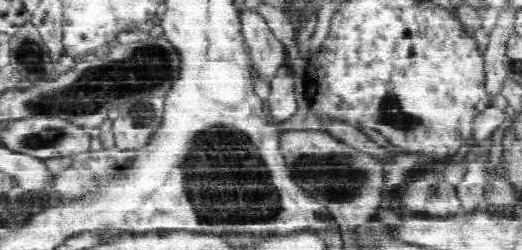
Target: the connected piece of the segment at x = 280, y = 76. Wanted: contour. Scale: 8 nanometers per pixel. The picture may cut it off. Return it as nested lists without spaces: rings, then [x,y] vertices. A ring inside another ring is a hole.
[[[285,65],[279,68],[271,79],[271,91],[265,107],[272,121],[276,123],[287,121],[297,113],[293,76]]]

